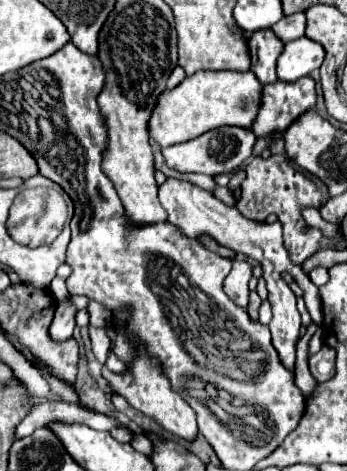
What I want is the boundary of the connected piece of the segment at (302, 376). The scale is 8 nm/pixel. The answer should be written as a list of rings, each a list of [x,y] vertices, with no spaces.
[[[311,322],[310,325],[306,328],[304,336],[299,340],[298,343],[298,357],[296,357],[296,379],[294,379],[294,383],[296,383],[296,387],[304,393],[304,397],[308,399],[312,393],[314,393],[314,389],[316,389],[316,381],[312,379],[312,373],[308,371],[308,344],[316,330],[319,328],[319,325]]]

